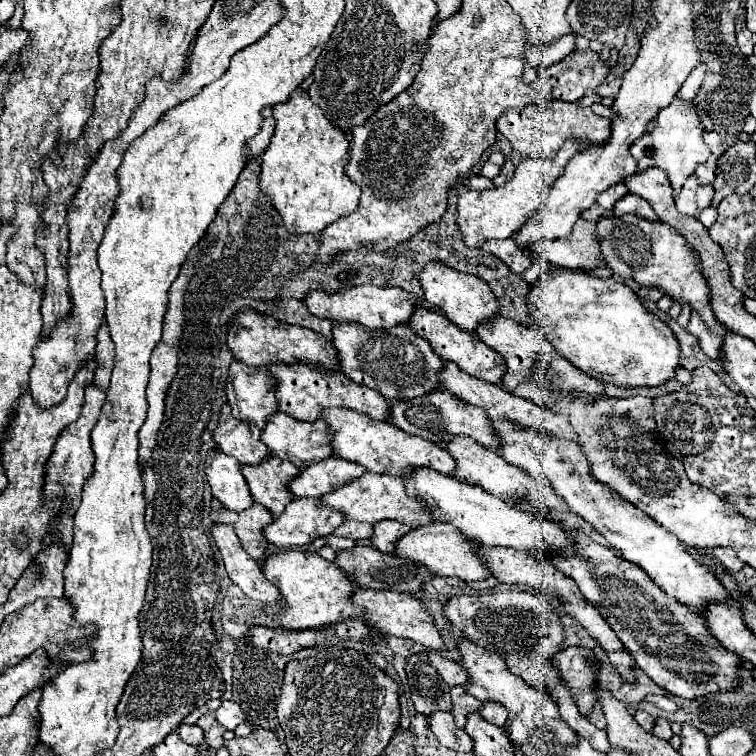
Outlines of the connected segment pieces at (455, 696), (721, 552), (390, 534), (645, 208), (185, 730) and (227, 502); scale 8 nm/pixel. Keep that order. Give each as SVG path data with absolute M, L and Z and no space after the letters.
M453 687L451 689L451 699L453 699L453 709L451 709L451 715L455 717L455 725L457 727L465 727L465 721L467 721L467 715L469 711L477 711L481 707L481 701L471 697L469 693L465 693L463 687Z
M717 547L715 551L713 551L713 555L717 557L717 561L727 569L727 571L741 571L743 567L745 567L745 563L741 563L739 559L737 559L737 555L729 549L729 547Z
M385 519L385 521L375 523L375 531L373 531L371 539L379 551L393 553L393 545L397 543L397 539L401 539L409 531L411 531L411 527L407 523Z
M625 195L623 199L619 199L617 205L613 207L613 213L615 215L633 213L633 215L639 215L639 217L645 217L645 219L651 219L651 221L657 219L651 205L645 199L641 199L639 195Z
M181 723L177 727L177 735L189 743L189 745L201 745L203 743L203 729L199 725L187 725L187 723Z
M221 451L211 455L211 463L205 469L213 495L231 511L245 511L253 505L247 481L241 475L241 463Z

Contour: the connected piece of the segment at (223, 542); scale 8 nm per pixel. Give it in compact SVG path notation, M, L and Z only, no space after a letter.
M213 523L211 535L213 535L213 541L223 555L223 563L227 567L229 579L237 587L241 587L241 591L245 595L249 595L251 599L269 603L269 605L279 601L279 589L265 579L259 563L253 561L247 555L247 551L241 547L239 537L233 531L233 525Z

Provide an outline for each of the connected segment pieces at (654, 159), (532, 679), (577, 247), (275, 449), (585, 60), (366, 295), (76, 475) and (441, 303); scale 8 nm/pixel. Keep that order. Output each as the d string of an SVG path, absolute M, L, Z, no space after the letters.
M675 97L675 101L669 107L663 107L661 113L657 115L657 127L651 133L645 133L639 141L635 141L631 145L631 155L639 163L637 171L643 171L643 169L655 167L655 165L659 169L665 169L665 173L669 175L671 185L675 189L675 195L677 195L681 191L685 179L695 173L695 167L699 163L707 161L711 155L709 147L703 141L703 133L705 133L705 129L695 111L695 105L685 99Z
M517 589L489 593L489 595L455 595L443 605L443 613L445 619L455 629L459 629L469 641L477 643L479 647L491 653L497 653L513 675L521 677L531 687L547 689L559 707L561 719L565 719L567 725L577 735L585 737L593 745L593 749L597 751L609 749L607 733L591 725L589 719L579 713L573 691L567 689L565 681L561 681L561 675L551 661L553 655L561 651L565 635L559 613L553 611L553 607L545 597Z
M579 218L569 237L531 243L529 251L533 257L565 269L599 267L603 257L599 257L596 228L596 223Z
M281 411L267 417L267 425L261 431L261 441L271 449L273 455L287 459L295 465L301 465L301 469L305 469L311 463L319 463L321 459L327 459L333 453L333 449L329 445L329 431L323 421L317 419L313 423L305 423L305 421L297 421L289 415L285 415Z
M579 49L549 67L551 95L561 101L579 101L595 93L609 73L609 61L603 61L593 49Z
M377 285L345 287L335 293L315 289L303 299L303 303L317 317L325 317L331 321L353 321L369 329L389 329L399 323L407 323L413 315L415 305L419 305L417 297L411 293L405 293L403 289L389 289L389 287L377 287Z
M89 385L85 389L85 405L81 407L79 419L75 423L71 423L69 427L65 427L61 431L61 435L57 437L53 455L49 457L49 463L47 463L47 485L45 485L47 501L51 501L55 497L63 497L63 499L69 499L73 507L79 505L83 483L93 473L95 455L93 455L93 449L91 449L89 433L91 433L91 429L95 427L95 423L99 419L99 409L101 409L103 401L105 401L105 393L101 389L97 389L95 385Z
M433 261L433 263L427 263L421 271L421 287L423 287L423 293L425 293L425 299L439 307L447 317L449 321L453 321L457 327L473 333L475 327L487 319L487 317L493 317L497 315L497 299L491 291L491 287L481 281L479 277L475 275L467 275L467 273L461 273L461 271L453 271L449 265L443 265L439 261Z

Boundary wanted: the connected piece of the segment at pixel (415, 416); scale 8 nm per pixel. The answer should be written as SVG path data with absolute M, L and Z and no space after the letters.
M435 389L423 397L407 399L407 401L393 401L389 403L389 423L403 429L409 435L423 437L427 441L433 441L437 445L447 445L447 441L453 435L467 435L481 443L487 449L497 449L497 437L493 433L491 421L487 419L487 413L479 407L473 407L453 395L449 395L445 389Z

